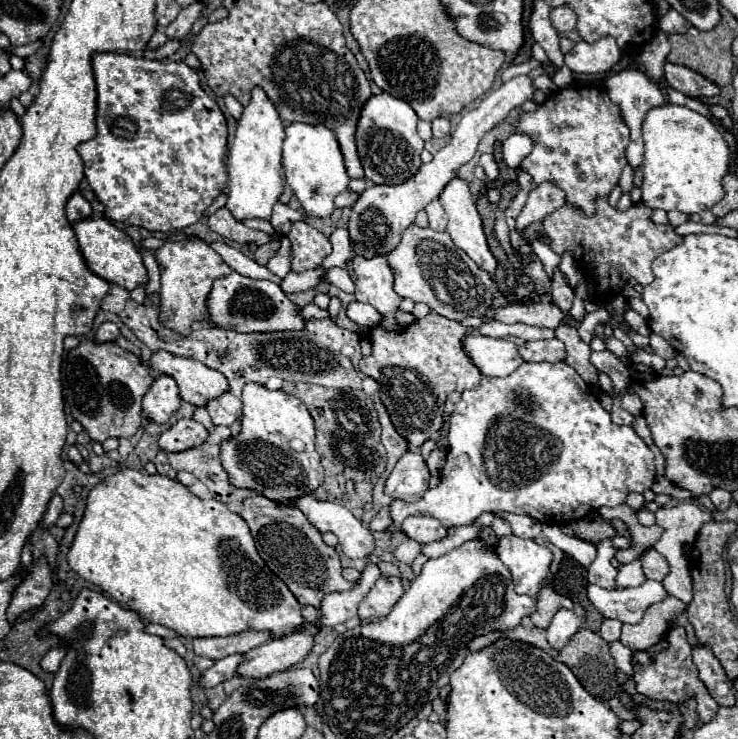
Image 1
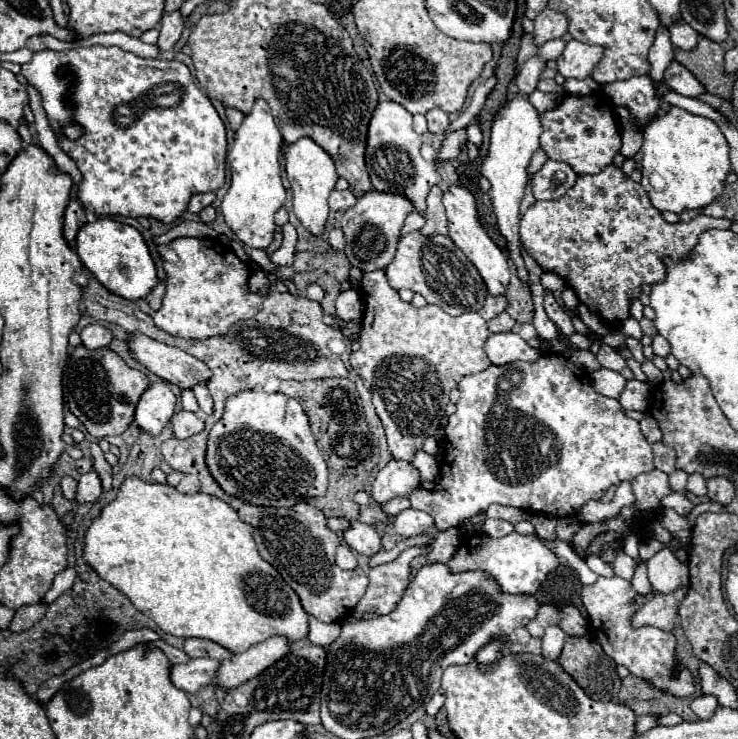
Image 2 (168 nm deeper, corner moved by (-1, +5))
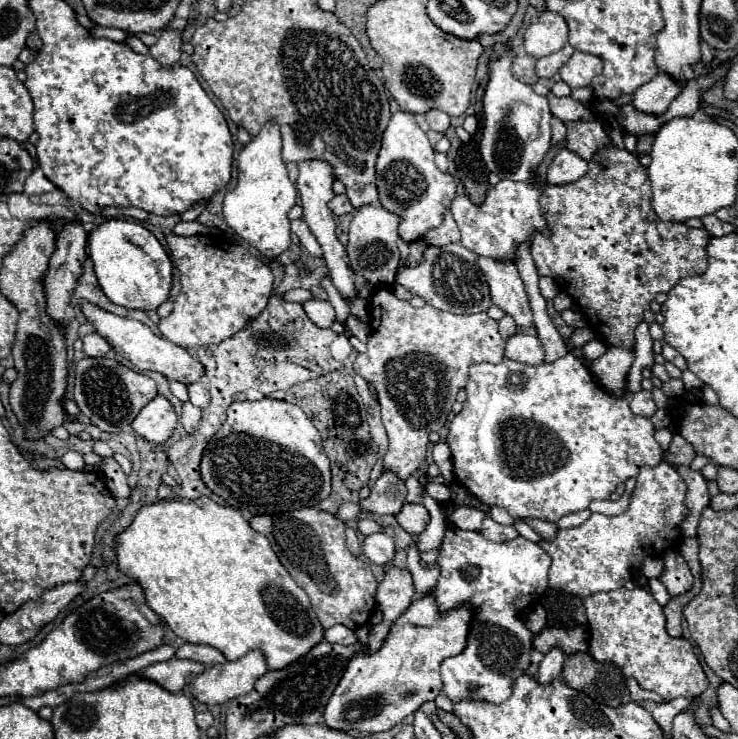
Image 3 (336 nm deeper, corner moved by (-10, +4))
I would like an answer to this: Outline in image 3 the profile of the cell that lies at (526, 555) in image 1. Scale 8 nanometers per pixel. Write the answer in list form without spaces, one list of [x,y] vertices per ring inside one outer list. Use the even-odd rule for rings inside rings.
[[[449,527],[437,563],[441,565],[441,577],[435,587],[439,609],[445,613],[465,601],[473,603],[477,609],[465,651],[441,663],[443,693],[453,703],[469,697],[503,703],[511,695],[513,679],[523,675],[531,661],[533,633],[521,629],[525,624],[519,618],[521,611],[529,607],[537,595],[547,591],[551,557],[537,543],[523,537],[493,543],[483,539],[477,531]],[[469,685],[475,685],[477,691],[467,691]]]

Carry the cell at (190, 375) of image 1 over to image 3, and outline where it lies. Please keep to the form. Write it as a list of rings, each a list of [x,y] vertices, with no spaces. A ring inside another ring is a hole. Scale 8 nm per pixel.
[[[81,301],[81,309],[85,313],[85,317],[93,323],[95,331],[99,335],[103,335],[117,353],[121,353],[127,361],[131,361],[137,369],[141,371],[159,371],[163,373],[167,379],[171,381],[179,381],[179,383],[185,383],[185,385],[191,385],[191,383],[197,383],[203,375],[205,375],[205,367],[189,355],[187,349],[155,335],[147,325],[143,325],[141,321],[135,321],[135,319],[127,319],[127,317],[119,317],[119,315],[113,315],[113,313],[107,313],[87,301]]]

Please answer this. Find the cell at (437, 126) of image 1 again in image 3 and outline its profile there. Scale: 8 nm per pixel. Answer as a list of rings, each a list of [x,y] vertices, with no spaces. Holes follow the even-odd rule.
[[[431,109],[427,115],[427,121],[429,121],[429,127],[433,131],[439,131],[439,133],[445,133],[449,127],[451,127],[451,117],[439,109]]]

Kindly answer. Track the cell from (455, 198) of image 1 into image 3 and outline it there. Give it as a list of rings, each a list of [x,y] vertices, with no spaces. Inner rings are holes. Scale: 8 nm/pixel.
[[[477,257],[477,265],[487,279],[493,303],[501,307],[507,315],[511,315],[519,329],[533,327],[529,299],[523,291],[523,281],[519,279],[515,263],[511,259],[499,261],[489,257]]]

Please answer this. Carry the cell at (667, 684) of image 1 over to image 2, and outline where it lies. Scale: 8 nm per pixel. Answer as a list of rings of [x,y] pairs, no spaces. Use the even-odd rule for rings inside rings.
[[[700,696],[692,700],[692,710],[698,718],[708,720],[714,716],[714,710],[718,708],[718,700],[714,696]]]

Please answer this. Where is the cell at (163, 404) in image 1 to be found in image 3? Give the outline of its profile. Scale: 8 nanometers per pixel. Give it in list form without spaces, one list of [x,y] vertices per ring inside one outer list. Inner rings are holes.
[[[157,395],[141,409],[141,413],[135,417],[131,427],[143,439],[161,445],[171,437],[175,423],[177,423],[175,407],[169,403],[167,397]]]

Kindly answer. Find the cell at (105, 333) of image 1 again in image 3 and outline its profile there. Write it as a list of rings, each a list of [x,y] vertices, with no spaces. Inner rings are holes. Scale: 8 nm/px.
[[[89,333],[83,337],[83,351],[87,357],[103,357],[111,349],[109,341],[99,333]]]

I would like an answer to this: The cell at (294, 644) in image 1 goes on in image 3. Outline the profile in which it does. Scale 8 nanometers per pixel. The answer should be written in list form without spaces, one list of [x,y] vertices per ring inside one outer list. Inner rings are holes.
[[[253,649],[237,661],[207,667],[205,673],[185,687],[185,693],[193,693],[193,697],[205,705],[225,703],[239,695],[247,695],[267,669],[265,655],[259,649]]]

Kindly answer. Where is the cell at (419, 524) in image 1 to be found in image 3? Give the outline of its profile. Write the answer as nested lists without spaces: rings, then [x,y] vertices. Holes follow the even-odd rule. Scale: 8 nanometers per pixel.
[[[405,503],[403,509],[397,515],[399,525],[411,533],[411,535],[419,535],[425,531],[427,523],[429,523],[429,511],[423,505],[413,505],[413,503]]]

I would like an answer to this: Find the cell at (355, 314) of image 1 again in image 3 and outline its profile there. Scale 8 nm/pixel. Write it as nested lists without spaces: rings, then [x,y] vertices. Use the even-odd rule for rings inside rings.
[[[311,299],[307,303],[303,303],[305,313],[309,315],[309,319],[313,323],[317,323],[319,327],[331,327],[333,319],[335,319],[335,311],[331,307],[331,303],[327,301],[319,301],[319,299]]]

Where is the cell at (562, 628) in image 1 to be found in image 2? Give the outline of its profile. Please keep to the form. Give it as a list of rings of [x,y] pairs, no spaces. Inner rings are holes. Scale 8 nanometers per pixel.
[[[548,626],[542,638],[542,656],[550,660],[558,660],[564,640],[566,640],[566,634],[558,626]]]

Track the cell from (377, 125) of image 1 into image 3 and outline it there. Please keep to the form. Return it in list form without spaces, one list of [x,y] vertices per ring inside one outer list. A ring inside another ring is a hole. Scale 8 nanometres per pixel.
[[[397,111],[383,133],[377,157],[377,189],[381,205],[403,217],[399,235],[405,241],[421,239],[429,229],[439,227],[443,223],[443,211],[455,199],[457,183],[449,173],[437,169],[433,147],[429,145],[427,135],[419,129],[413,113]]]

